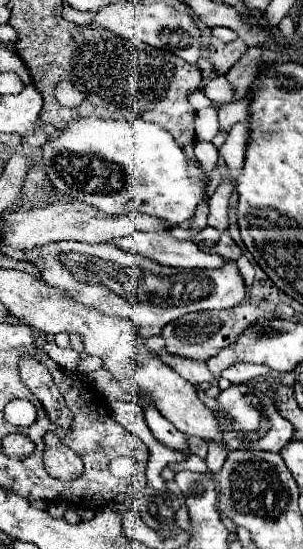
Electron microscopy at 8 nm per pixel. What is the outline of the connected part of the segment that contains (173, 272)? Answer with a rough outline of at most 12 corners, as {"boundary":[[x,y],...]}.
{"boundary":[[113,243],[31,249],[45,283],[143,339],[247,297],[235,261],[171,269]]}

